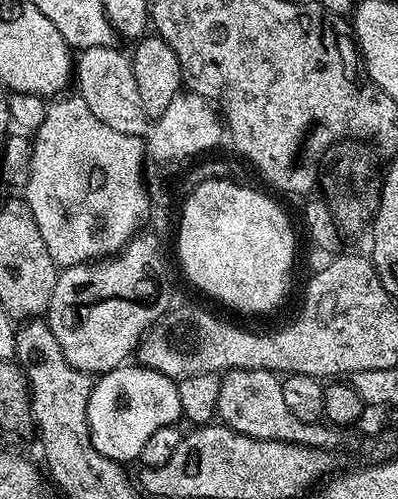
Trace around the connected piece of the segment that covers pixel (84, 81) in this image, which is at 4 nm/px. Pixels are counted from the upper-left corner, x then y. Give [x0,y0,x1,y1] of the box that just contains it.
[74,46,150,136]

